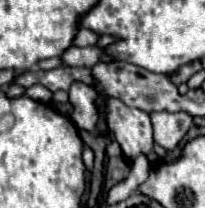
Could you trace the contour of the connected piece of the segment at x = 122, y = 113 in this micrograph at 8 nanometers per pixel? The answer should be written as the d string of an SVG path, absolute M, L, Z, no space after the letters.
M117 98L107 100L107 126L115 134L123 154L133 160L139 154L153 150L153 128L149 114L139 108L129 108Z

